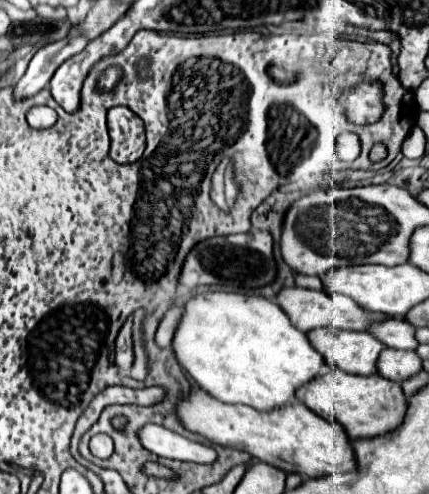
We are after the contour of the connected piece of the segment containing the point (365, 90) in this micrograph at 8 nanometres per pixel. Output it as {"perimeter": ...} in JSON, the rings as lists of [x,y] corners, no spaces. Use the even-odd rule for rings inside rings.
{"perimeter":[[[373,81],[360,83],[355,91],[345,92],[338,99],[353,123],[375,123],[383,113],[382,96],[381,83]]]}

